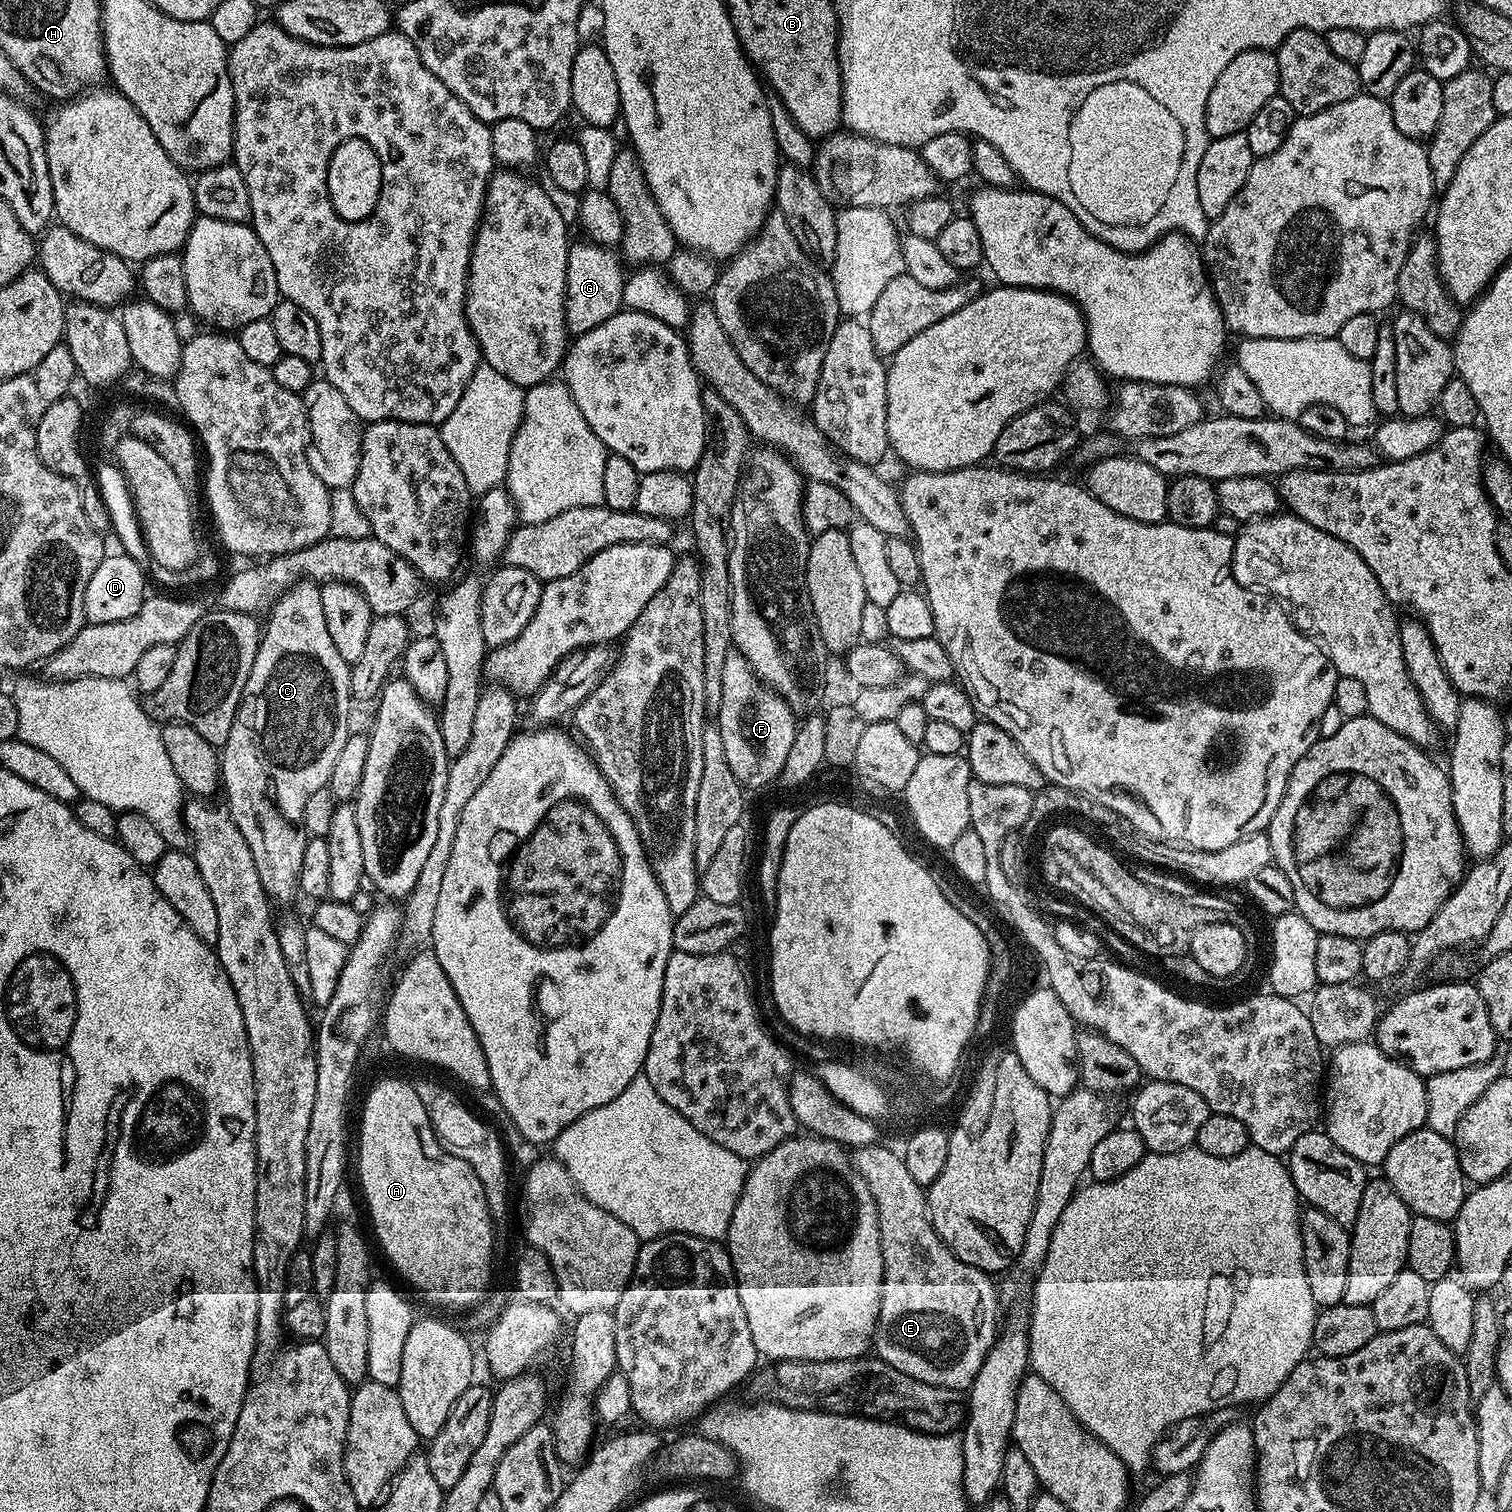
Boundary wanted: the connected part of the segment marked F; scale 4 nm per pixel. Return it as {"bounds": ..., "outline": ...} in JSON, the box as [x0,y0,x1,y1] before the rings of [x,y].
{"bounds":[718,650,798,790],"outline":[[[730,650],[726,654],[726,667],[722,669],[722,706],[718,713],[718,727],[722,734],[722,746],[726,749],[726,762],[730,762],[734,778],[738,778],[745,789],[752,790],[766,787],[775,776],[777,779],[783,773],[786,754],[790,754],[790,746],[794,746],[798,717],[781,696],[757,678],[755,670],[741,652]]]}

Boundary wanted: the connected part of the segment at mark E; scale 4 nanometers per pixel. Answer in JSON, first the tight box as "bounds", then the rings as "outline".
{"bounds":[854,1142,1002,1390],"outline":[[[877,1142],[854,1152],[858,1174],[866,1178],[878,1208],[884,1263],[875,1355],[918,1382],[967,1390],[998,1335],[996,1314],[1002,1305],[997,1285],[989,1273],[959,1260],[938,1238],[928,1217],[925,1189],[906,1170],[903,1155],[882,1145]]]}

